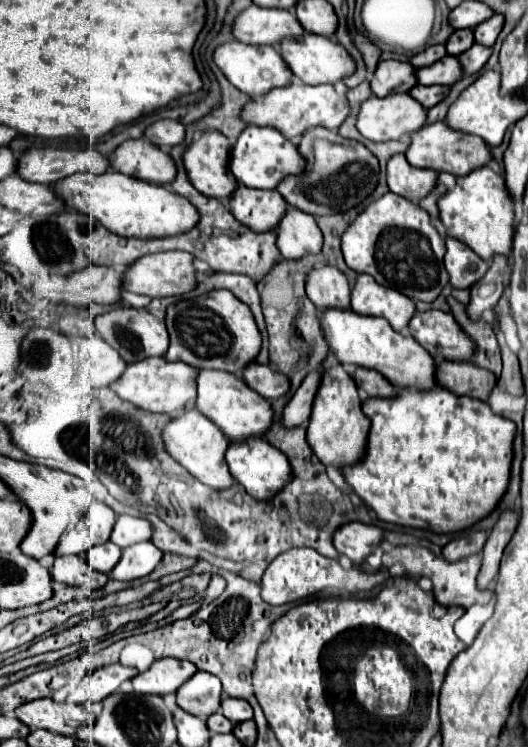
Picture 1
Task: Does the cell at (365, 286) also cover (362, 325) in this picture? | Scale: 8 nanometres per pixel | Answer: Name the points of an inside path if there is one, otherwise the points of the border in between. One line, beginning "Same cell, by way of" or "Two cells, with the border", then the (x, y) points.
Two cells, with the border (351, 309), (353, 312), (361, 314), (361, 316), (383, 317), (384, 319), (388, 320), (388, 323), (397, 332), (407, 332)

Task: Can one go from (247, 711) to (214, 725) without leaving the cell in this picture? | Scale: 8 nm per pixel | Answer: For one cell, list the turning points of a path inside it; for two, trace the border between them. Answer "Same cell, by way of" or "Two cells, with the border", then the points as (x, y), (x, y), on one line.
Two cells, with the border (220, 711), (223, 713), (223, 716), (225, 716), (225, 718), (228, 718), (234, 725)

